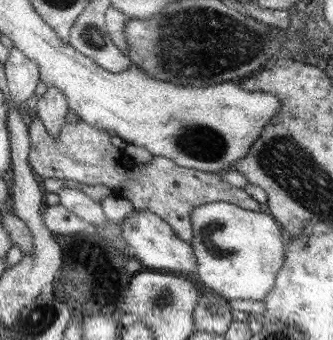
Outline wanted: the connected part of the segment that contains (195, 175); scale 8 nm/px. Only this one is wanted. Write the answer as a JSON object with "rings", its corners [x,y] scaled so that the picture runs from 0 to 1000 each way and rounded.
{"rings":[[[99,341],[96,362],[90,371],[84,371],[84,412],[87,412],[87,456],[81,465],[84,482],[90,485],[90,494],[105,506],[108,518],[120,518],[126,526],[132,524],[183,524],[198,529],[228,529],[234,544],[270,544],[270,547],[288,547],[294,541],[306,541],[306,547],[318,547],[318,553],[330,553],[336,559],[336,568],[345,574],[354,574],[366,582],[384,585],[393,600],[399,603],[399,618],[414,618],[414,624],[426,624],[426,618],[438,618],[444,624],[462,626],[468,635],[477,635],[498,659],[511,662],[517,668],[517,679],[523,679],[523,688],[550,709],[559,709],[562,715],[571,712],[577,700],[577,679],[571,665],[571,624],[577,624],[580,612],[589,612],[595,603],[607,600],[625,600],[625,597],[646,597],[646,594],[682,594],[691,600],[715,603],[721,612],[730,612],[733,618],[748,621],[775,621],[781,618],[781,609],[775,612],[775,597],[766,588],[757,588],[745,571],[739,571],[739,562],[733,556],[718,556],[709,550],[697,550],[679,538],[679,532],[667,532],[661,526],[661,509],[634,509],[619,503],[598,503],[577,494],[553,494],[529,488],[514,471],[505,471],[492,462],[465,459],[459,462],[456,474],[444,482],[414,482],[405,479],[396,471],[378,471],[378,459],[372,456],[372,447],[360,438],[351,438],[342,432],[330,415],[324,415],[327,400],[318,394],[309,394],[297,382],[279,379],[264,365],[252,365],[252,359],[240,356],[240,350],[231,350],[225,359],[210,359],[210,365],[198,365],[192,359],[189,371],[183,374],[183,382],[174,388],[174,397],[168,403],[150,403],[138,397],[135,379],[129,376],[129,368],[120,359],[120,350],[111,341]]]}

